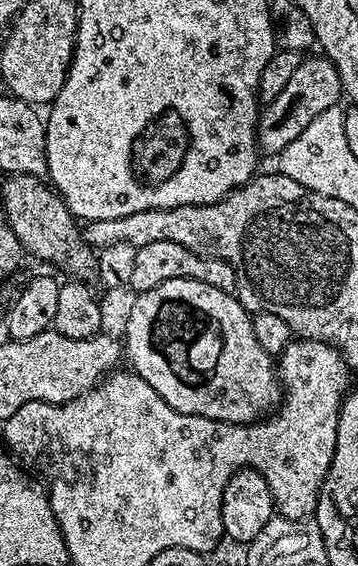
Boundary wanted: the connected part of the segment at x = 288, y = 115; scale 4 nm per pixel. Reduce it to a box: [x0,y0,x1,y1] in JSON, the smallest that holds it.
[257,56,342,155]

